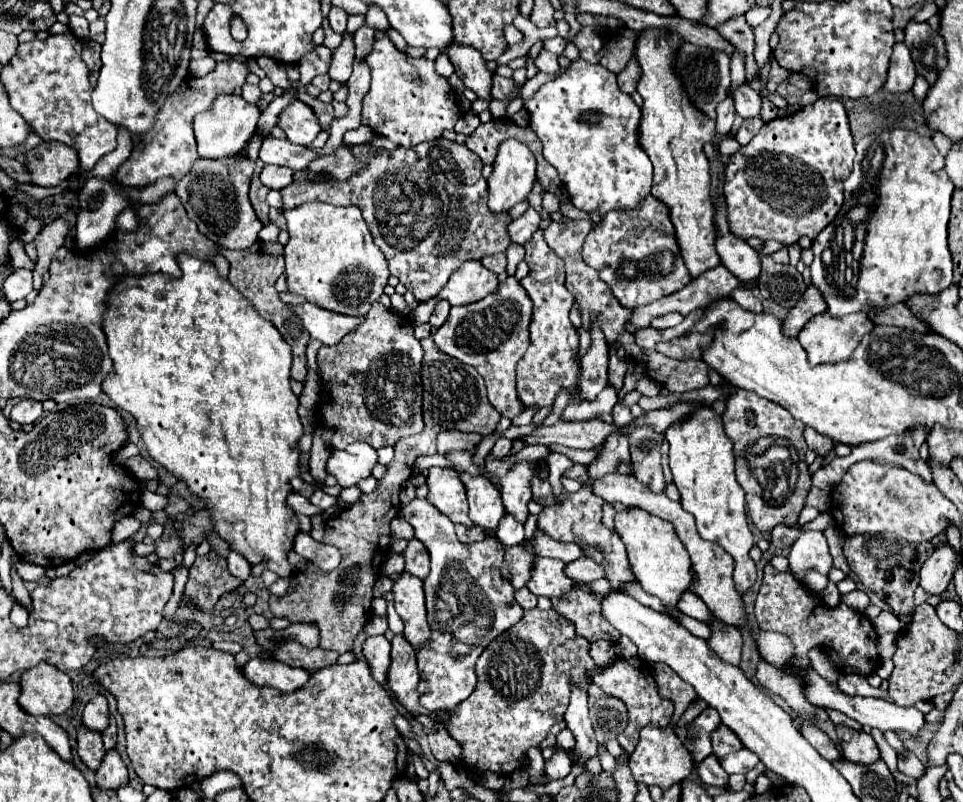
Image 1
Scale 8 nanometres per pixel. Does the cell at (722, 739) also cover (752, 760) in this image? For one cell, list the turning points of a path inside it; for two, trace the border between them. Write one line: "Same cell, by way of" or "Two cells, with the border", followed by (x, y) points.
Two cells, with the border (719, 759), (726, 758), (730, 753), (738, 752), (739, 750), (741, 750), (741, 748), (744, 747)

